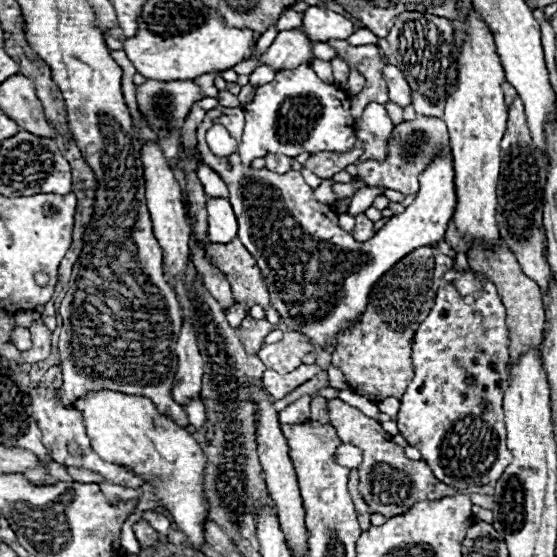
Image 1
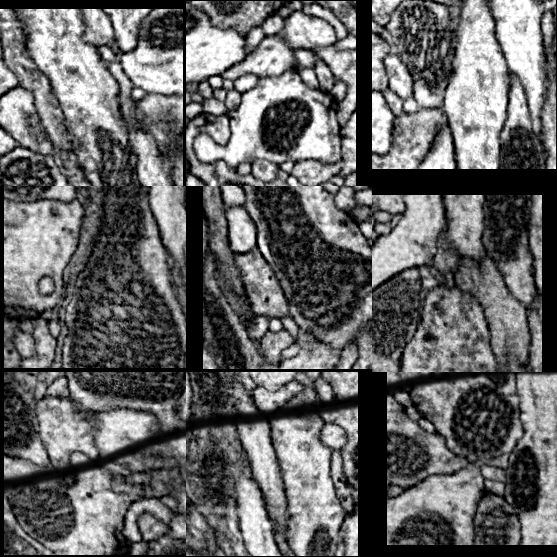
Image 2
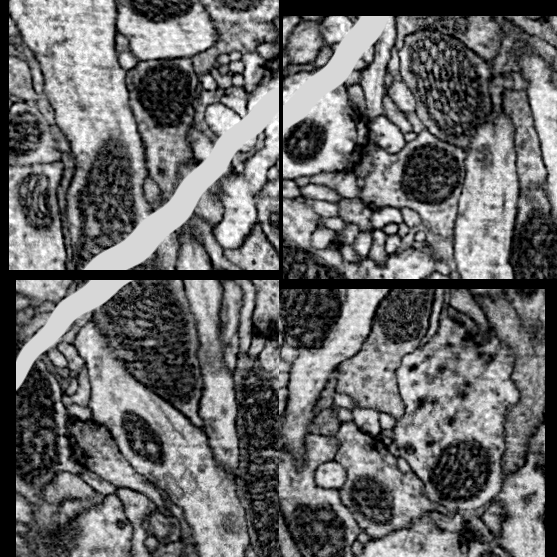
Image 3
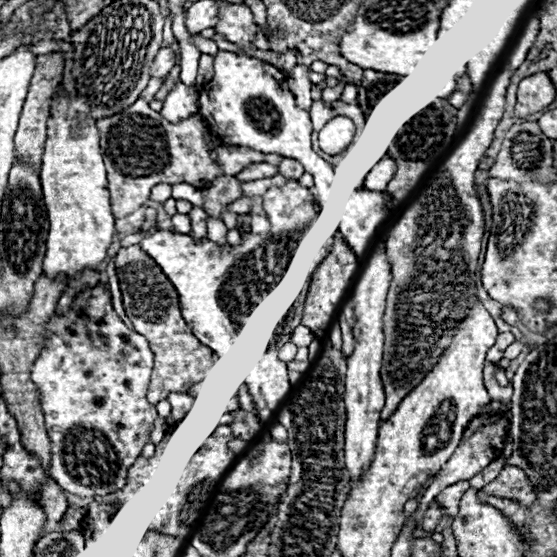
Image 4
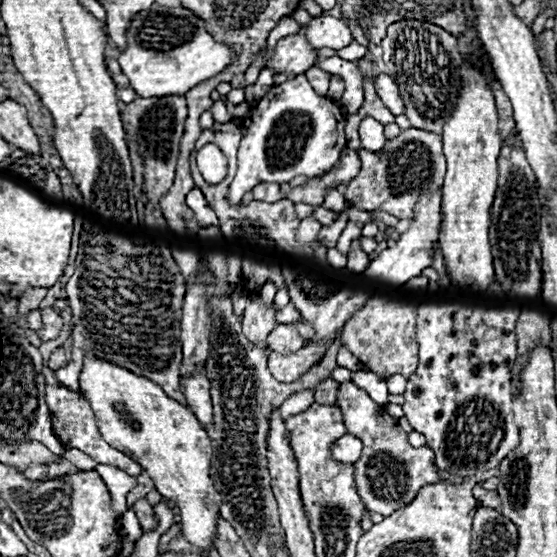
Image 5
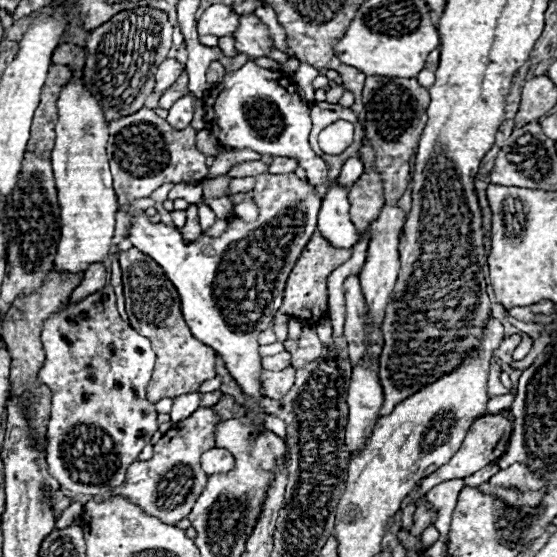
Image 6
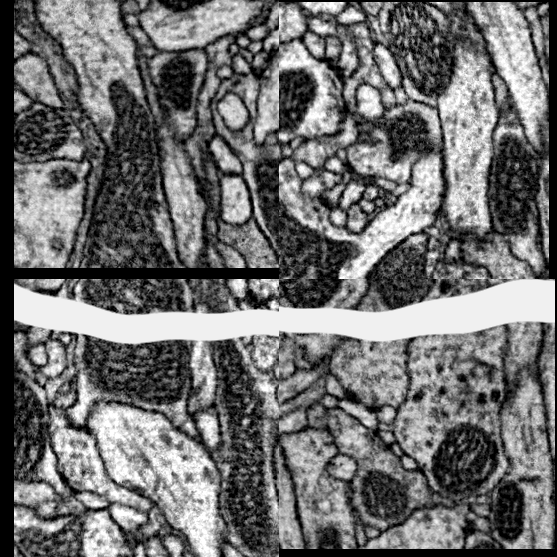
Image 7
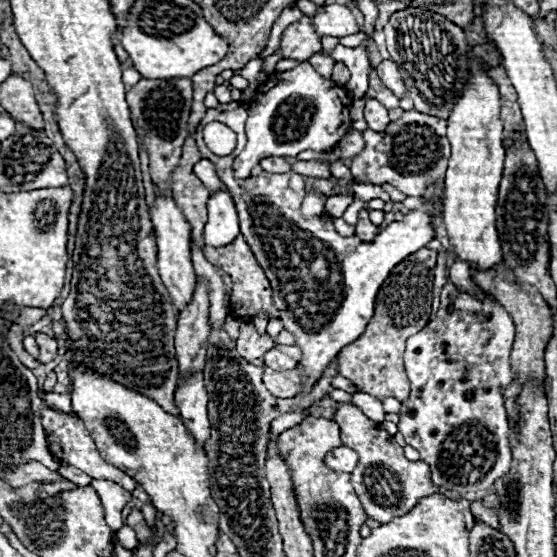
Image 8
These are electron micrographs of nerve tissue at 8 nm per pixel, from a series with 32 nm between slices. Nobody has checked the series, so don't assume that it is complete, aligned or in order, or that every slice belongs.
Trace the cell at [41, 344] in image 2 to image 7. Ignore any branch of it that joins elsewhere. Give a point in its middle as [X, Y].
[56, 366]

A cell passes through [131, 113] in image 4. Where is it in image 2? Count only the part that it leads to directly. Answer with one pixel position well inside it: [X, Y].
[413, 134]

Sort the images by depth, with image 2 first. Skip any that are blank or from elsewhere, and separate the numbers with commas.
2, 1, 7, 5, 8, 6, 3, 4

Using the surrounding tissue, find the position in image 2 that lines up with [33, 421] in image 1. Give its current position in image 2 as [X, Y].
[40, 434]

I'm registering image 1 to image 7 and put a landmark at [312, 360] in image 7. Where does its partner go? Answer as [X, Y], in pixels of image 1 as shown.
[315, 355]

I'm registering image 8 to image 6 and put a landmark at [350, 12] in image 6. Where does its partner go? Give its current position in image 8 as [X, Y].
[206, 12]

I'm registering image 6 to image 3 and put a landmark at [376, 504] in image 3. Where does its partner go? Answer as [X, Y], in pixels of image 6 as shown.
[171, 491]

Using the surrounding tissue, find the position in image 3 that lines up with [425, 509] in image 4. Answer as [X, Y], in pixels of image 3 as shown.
[162, 514]

